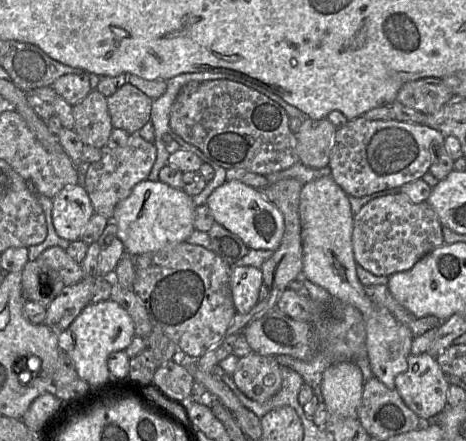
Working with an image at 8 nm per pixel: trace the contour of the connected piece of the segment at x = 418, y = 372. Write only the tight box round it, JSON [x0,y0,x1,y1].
[395,354,449,420]

